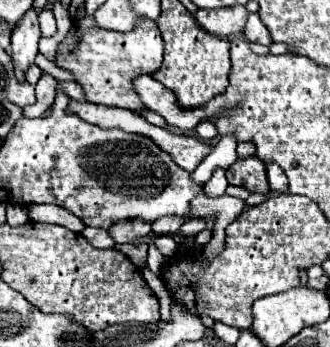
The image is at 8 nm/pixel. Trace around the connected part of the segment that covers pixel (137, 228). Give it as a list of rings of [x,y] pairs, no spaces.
[[[140,218],[125,220],[121,224],[115,224],[115,228],[109,230],[109,234],[115,238],[117,244],[125,244],[125,242],[137,244],[141,238],[149,234],[149,226],[151,224],[141,224]]]

